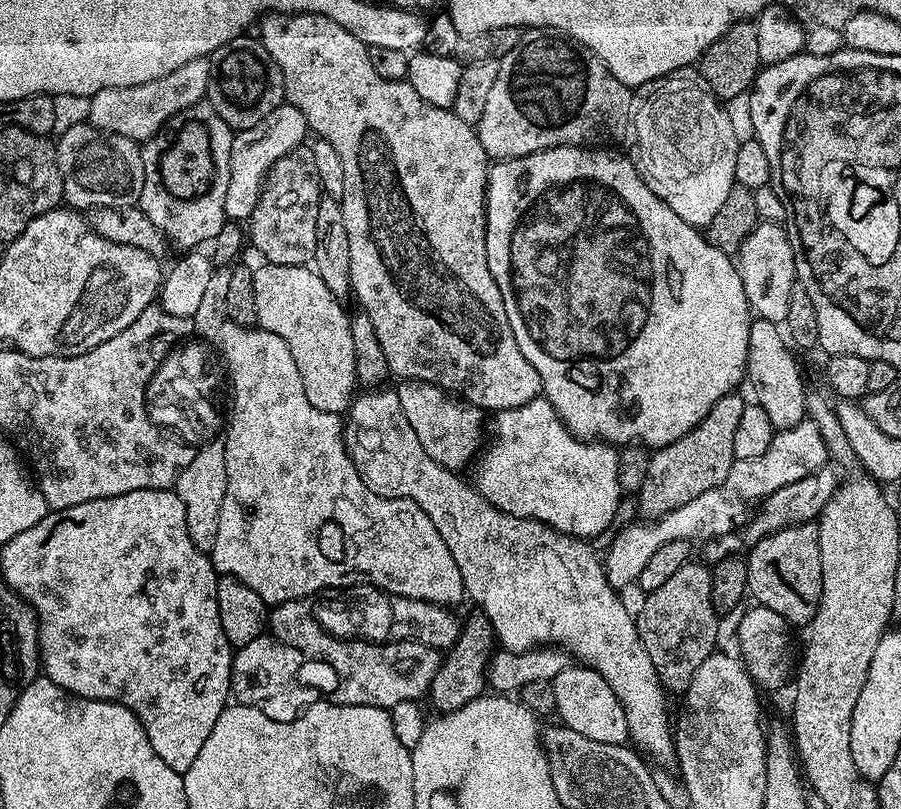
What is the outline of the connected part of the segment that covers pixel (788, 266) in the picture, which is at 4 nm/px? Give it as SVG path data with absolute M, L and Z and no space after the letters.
M757 223L746 242L742 242L738 253L738 267L749 309L761 320L783 325L786 306L790 306L790 290L798 283L798 269L787 227L783 223Z

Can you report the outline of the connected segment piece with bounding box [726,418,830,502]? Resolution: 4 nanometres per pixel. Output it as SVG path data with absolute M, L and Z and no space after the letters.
M805 418L796 426L777 431L766 454L761 454L758 458L735 460L730 466L726 488L733 497L741 501L759 502L774 494L774 490L782 490L782 486L790 486L790 482L798 482L798 478L806 478L811 472L825 467L829 460L826 442L822 442L822 434L818 434L818 426L814 426L812 420Z

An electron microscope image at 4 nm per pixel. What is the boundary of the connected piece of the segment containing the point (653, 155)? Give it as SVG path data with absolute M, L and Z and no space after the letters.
M699 67L679 68L654 82L644 84L634 92L634 136L636 132L636 156L634 163L641 178L682 218L682 222L697 230L707 229L708 223L722 210L733 184L734 158L738 154L740 141L730 126L727 107L717 100L708 88Z

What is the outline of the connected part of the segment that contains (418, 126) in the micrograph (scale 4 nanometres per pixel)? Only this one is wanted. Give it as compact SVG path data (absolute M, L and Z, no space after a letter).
M273 12L259 21L259 28L259 39L266 46L270 58L278 62L278 70L282 70L284 75L285 101L302 110L302 114L308 119L309 129L316 132L319 139L330 142L330 146L338 150L338 158L342 158L344 194L339 203L342 206L342 219L346 222L346 234L350 237L352 296L374 324L374 331L378 334L383 353L386 354L391 375L406 380L427 380L429 384L437 384L445 392L453 393L461 400L473 404L475 408L487 410L492 414L526 406L531 400L537 399L542 392L538 370L534 370L526 354L518 350L518 338L514 338L514 330L510 330L510 318L506 318L502 290L498 290L498 282L494 282L494 274L490 274L490 262L486 258L486 198L490 157L486 154L475 127L462 122L462 118L458 118L458 114L451 108L430 106L430 102L418 98L418 90L414 90L414 86L410 86L407 79L378 78L374 66L370 66L368 45L354 38L350 30L338 26L338 22L326 18L321 12Z

